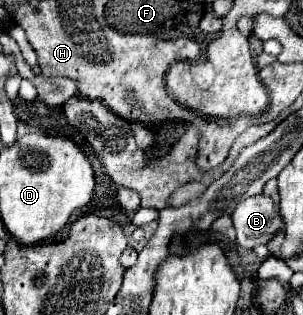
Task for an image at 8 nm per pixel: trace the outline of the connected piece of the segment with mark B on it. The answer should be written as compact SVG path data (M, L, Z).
M267 194L243 198L231 214L241 248L255 248L273 240L283 230L283 218L275 210L275 202Z

